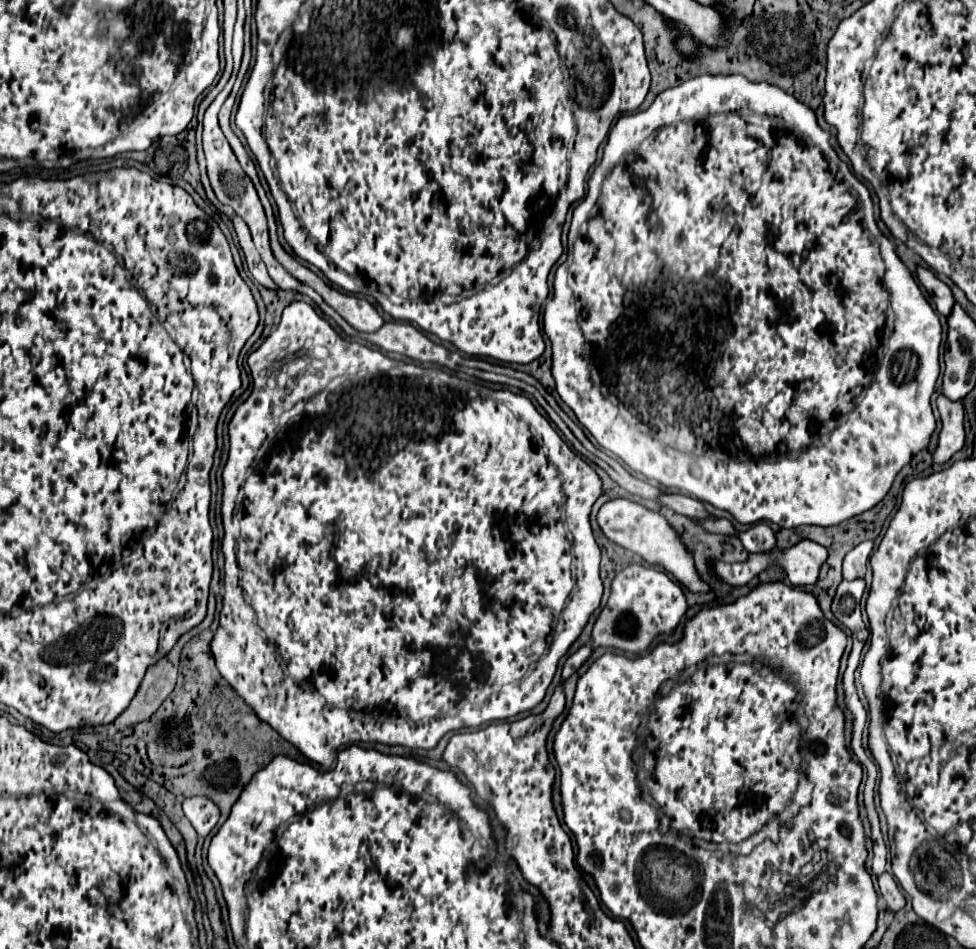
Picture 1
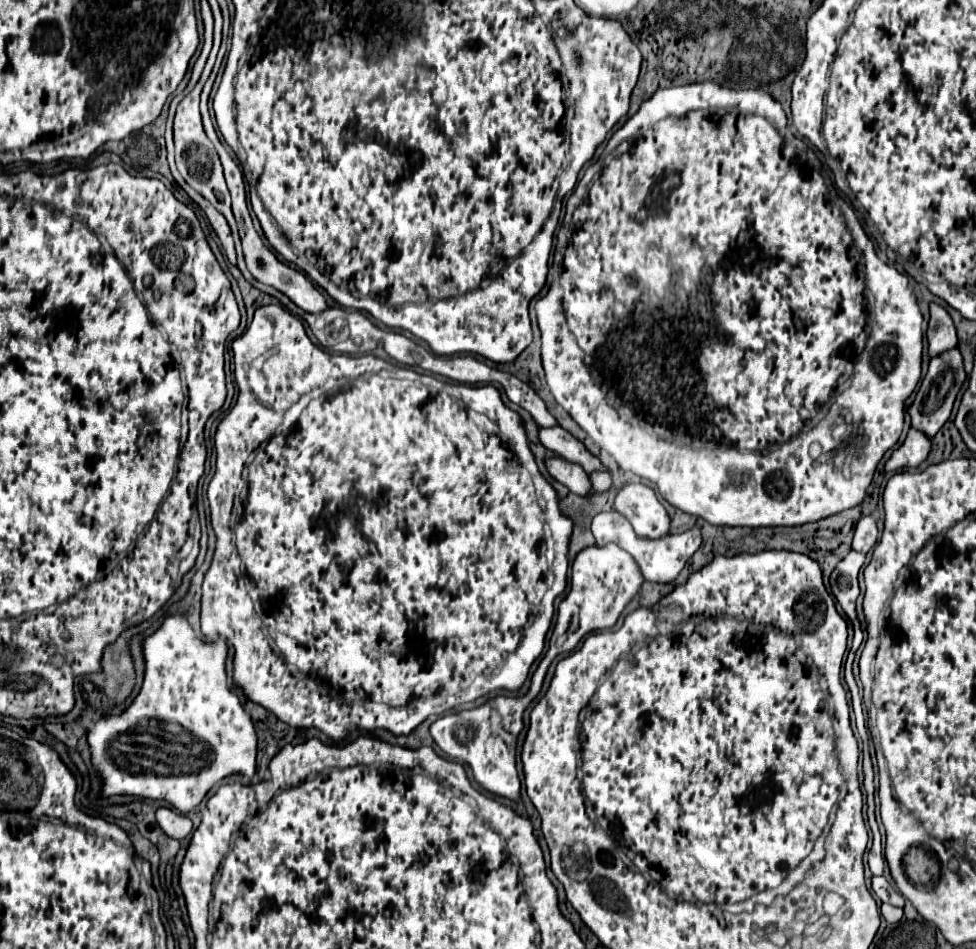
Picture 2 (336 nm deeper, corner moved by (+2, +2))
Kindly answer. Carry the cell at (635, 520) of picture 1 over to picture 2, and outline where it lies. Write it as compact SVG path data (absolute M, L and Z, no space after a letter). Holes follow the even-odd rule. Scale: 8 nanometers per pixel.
M547 458L545 468L551 478L567 486L573 494L579 496L589 496L591 494L591 484L587 478L587 472L573 462L567 462L565 458Z

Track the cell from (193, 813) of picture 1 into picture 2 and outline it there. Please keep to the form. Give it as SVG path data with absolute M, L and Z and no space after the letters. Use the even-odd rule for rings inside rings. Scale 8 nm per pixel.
M157 808L155 820L157 820L159 828L165 832L165 836L175 838L175 840L183 840L193 828L191 820L185 814L179 814L169 808Z

